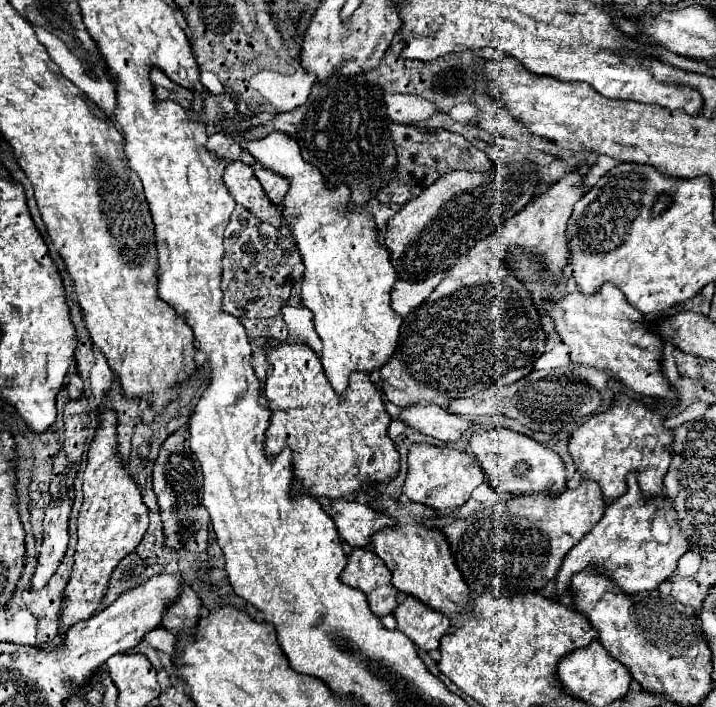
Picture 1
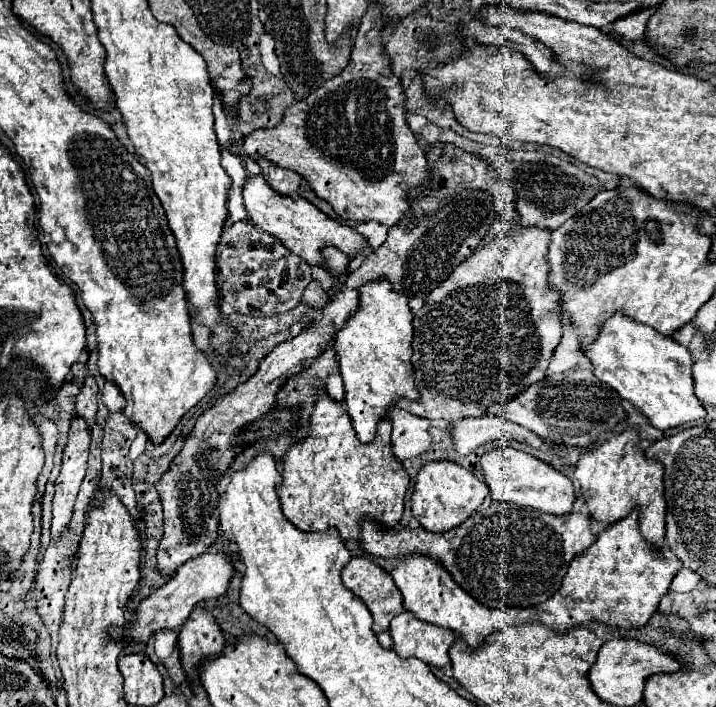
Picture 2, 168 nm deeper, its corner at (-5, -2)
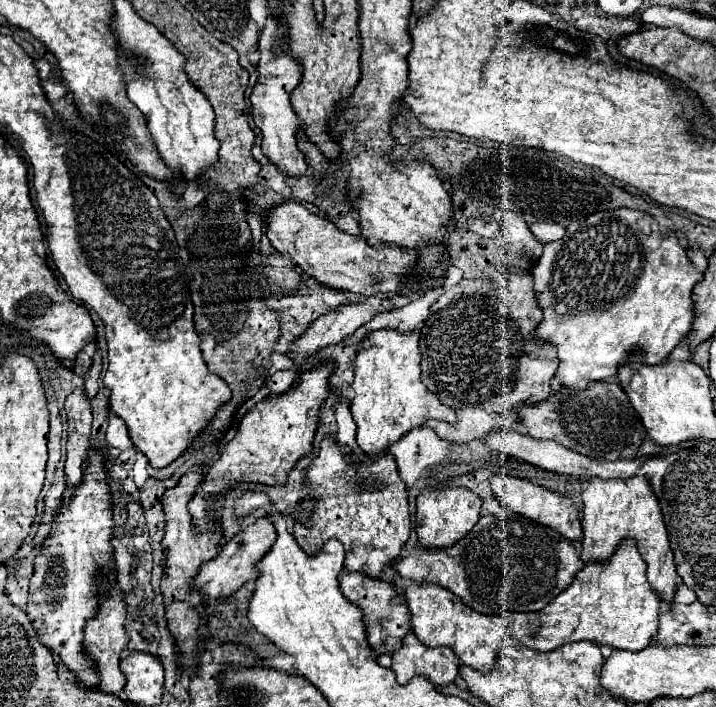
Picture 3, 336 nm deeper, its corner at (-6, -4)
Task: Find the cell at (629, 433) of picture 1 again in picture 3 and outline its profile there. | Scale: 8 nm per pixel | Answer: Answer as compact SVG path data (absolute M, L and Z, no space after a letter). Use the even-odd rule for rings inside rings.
M631 476L629 480L587 480L587 488L583 488L583 542L581 542L581 558L585 562L591 560L607 560L617 548L619 540L635 538L643 560L647 562L647 580L655 592L669 602L681 578L675 572L673 552L669 548L667 528L663 524L661 506L657 504L657 496L653 496L653 488L643 480L645 476Z

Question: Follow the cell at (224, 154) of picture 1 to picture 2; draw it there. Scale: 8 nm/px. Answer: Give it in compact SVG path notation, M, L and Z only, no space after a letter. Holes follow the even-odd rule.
M370 4L354 40L352 60L342 74L324 82L314 94L290 106L284 120L270 130L256 130L242 140L242 144L232 144L228 150L238 156L250 156L258 160L260 156L272 160L276 166L298 170L308 182L308 186L326 200L344 220L352 222L380 222L388 228L396 226L404 216L412 218L412 206L408 192L418 186L426 186L430 180L426 154L418 144L418 138L406 122L404 110L404 88L400 78L394 76L390 68L390 56L382 44L384 14L378 4Z

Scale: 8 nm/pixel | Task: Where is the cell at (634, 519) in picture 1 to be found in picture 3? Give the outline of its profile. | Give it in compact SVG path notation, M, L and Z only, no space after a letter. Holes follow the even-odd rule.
M625 538L607 560L587 562L585 568L575 574L569 588L555 596L541 612L485 616L473 612L447 588L437 588L437 584L411 584L407 586L405 600L411 614L411 628L425 646L449 646L461 664L489 672L495 664L501 642L507 636L539 652L549 652L567 642L579 640L591 640L633 652L643 650L651 636L657 634L659 612L663 608L663 600L649 586L645 570L647 564L637 550L637 542L633 538Z

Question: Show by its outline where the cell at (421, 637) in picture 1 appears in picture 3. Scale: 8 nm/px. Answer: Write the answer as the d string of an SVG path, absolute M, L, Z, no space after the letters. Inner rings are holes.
M407 632L403 646L393 652L391 668L397 674L399 684L405 684L411 676L421 674L427 676L435 686L441 686L455 680L457 666L459 660L449 646L429 648L413 632Z

